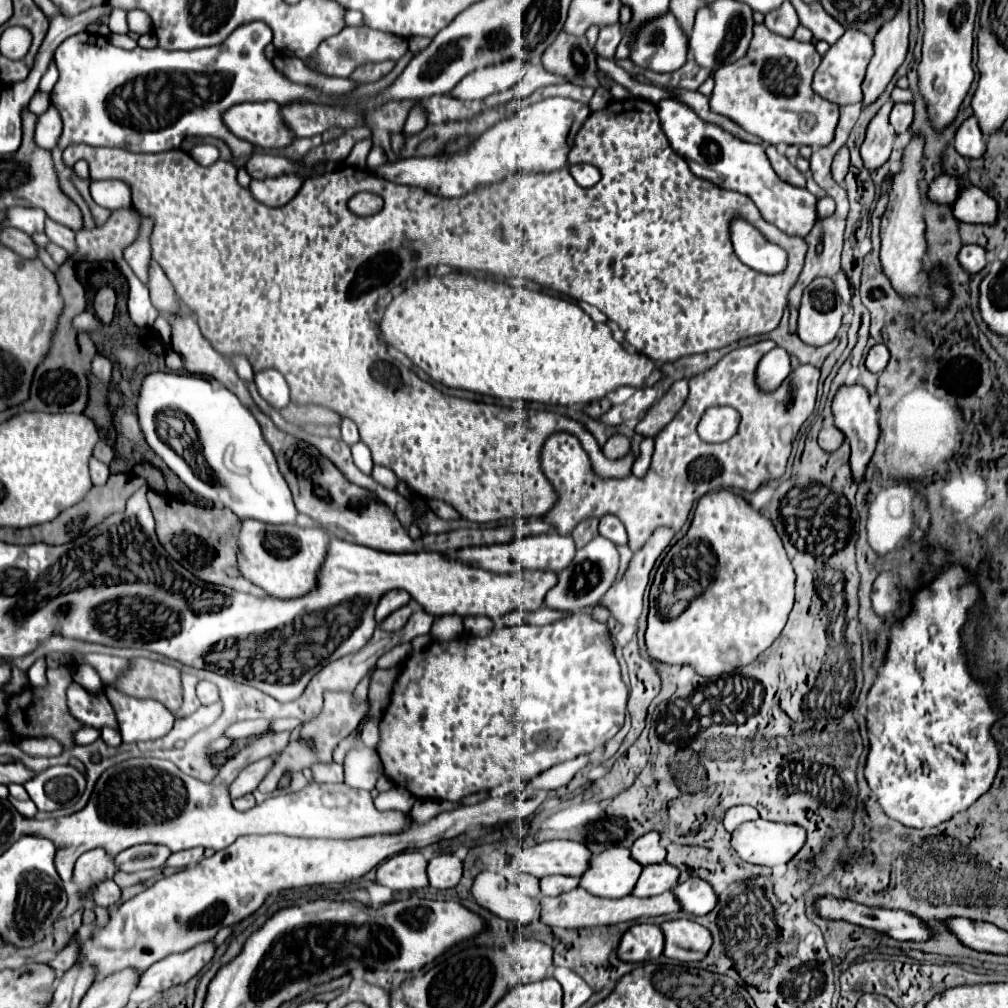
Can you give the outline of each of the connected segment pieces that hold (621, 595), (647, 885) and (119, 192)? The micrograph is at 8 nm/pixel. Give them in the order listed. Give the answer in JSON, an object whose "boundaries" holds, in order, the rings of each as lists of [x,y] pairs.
{"boundaries":[[[[656,530],[656,534],[652,534],[652,538],[646,542],[644,550],[638,550],[624,574],[624,578],[620,582],[616,582],[602,598],[600,602],[596,602],[596,606],[606,606],[610,610],[610,616],[614,616],[622,626],[626,624],[638,624],[638,618],[642,614],[642,594],[644,588],[648,584],[648,574],[656,562],[656,558],[662,554],[662,550],[668,546],[668,542],[672,540],[672,530]]],[[[670,862],[648,864],[648,866],[644,866],[644,870],[638,878],[636,890],[632,894],[638,898],[662,894],[666,890],[672,890],[672,886],[678,884],[678,876],[680,876],[678,866],[674,866]]],[[[98,180],[90,184],[92,198],[96,204],[118,210],[118,208],[128,208],[132,200],[132,190],[124,180]]]]}

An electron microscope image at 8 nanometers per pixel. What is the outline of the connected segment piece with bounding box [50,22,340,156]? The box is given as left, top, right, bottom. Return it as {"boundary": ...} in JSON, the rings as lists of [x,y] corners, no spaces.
{"boundary":[[[250,22],[234,30],[226,42],[198,50],[120,50],[100,34],[80,32],[66,38],[56,48],[56,64],[60,78],[52,90],[52,104],[60,110],[64,120],[64,132],[58,142],[60,148],[70,144],[112,146],[128,152],[166,152],[180,148],[186,136],[216,136],[222,138],[234,152],[234,156],[248,156],[252,144],[238,140],[222,122],[222,114],[240,102],[274,100],[278,104],[312,102],[312,104],[338,104],[338,96],[326,96],[310,86],[302,86],[284,78],[270,60],[264,56],[264,46],[272,42],[272,30],[266,22]]]}

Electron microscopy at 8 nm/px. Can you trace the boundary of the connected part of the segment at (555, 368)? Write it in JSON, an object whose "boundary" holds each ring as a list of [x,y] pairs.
{"boundary":[[[450,272],[444,276],[424,274],[404,286],[404,290],[386,306],[378,326],[384,342],[404,352],[410,362],[424,370],[434,382],[494,398],[570,406],[600,400],[620,386],[654,386],[664,378],[650,358],[628,354],[614,340],[612,330],[606,324],[594,322],[578,304],[544,292],[474,278],[462,272]]]}

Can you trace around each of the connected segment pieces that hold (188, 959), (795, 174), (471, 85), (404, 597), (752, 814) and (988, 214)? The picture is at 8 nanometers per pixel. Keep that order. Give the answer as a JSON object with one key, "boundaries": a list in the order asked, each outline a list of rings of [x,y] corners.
{"boundaries":[[[[212,940],[196,944],[192,950],[170,954],[156,964],[152,964],[142,976],[140,986],[150,986],[154,990],[168,990],[172,986],[192,980],[216,954],[216,944]]],[[[768,146],[768,148],[766,148],[766,156],[768,156],[768,160],[770,160],[774,172],[776,172],[784,182],[788,182],[788,184],[792,184],[792,186],[798,186],[798,188],[804,188],[804,186],[806,186],[806,180],[804,180],[802,172],[796,170],[796,166],[792,166],[792,164],[788,162],[788,158],[786,158],[784,154],[780,154],[774,146]]],[[[510,58],[506,62],[474,70],[472,74],[464,76],[450,94],[460,100],[480,100],[488,94],[512,88],[516,82],[522,80],[522,76],[524,62],[518,58]]],[[[390,590],[388,594],[382,596],[382,600],[378,602],[378,608],[376,608],[376,622],[380,624],[388,614],[392,614],[394,610],[406,606],[410,602],[410,596],[406,590]]],[[[732,806],[726,814],[724,814],[724,828],[730,832],[730,830],[736,830],[736,826],[740,822],[748,822],[748,820],[758,820],[758,812],[754,806]]],[[[966,182],[962,186],[956,202],[952,204],[952,214],[960,222],[988,224],[988,222],[996,222],[998,206],[996,206],[994,198],[988,196],[988,192]]]]}

